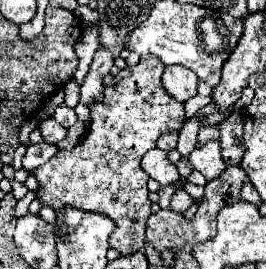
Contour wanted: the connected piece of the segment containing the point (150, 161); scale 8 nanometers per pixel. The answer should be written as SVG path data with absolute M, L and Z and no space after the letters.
M161 149L147 151L141 159L141 169L159 185L173 185L179 179L177 167L169 161L167 151L161 151Z

